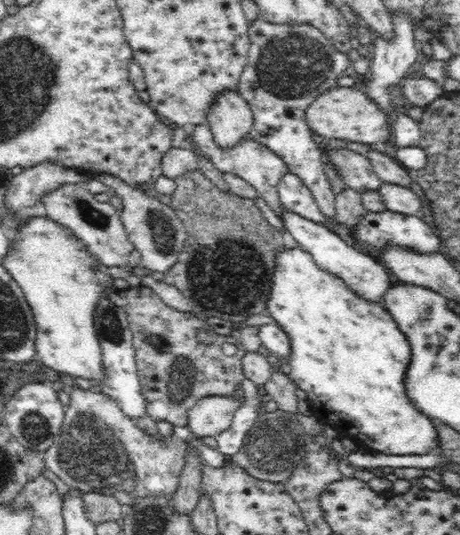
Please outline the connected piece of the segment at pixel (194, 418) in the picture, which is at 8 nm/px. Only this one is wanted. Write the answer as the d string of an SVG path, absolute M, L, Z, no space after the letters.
M211 395L199 399L188 412L188 428L197 436L215 436L231 426L234 414L244 405L246 396Z

